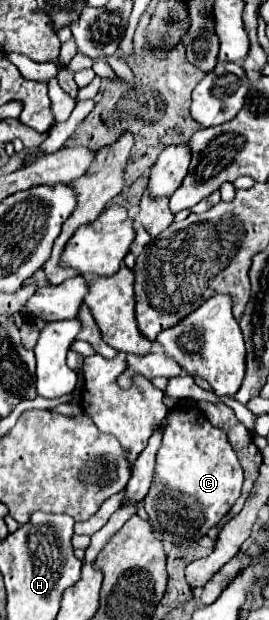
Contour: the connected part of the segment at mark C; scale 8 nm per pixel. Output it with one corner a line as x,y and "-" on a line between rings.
185,406
175,408
167,418
163,442
157,452
155,480
151,484
149,494
145,496
145,510
149,514
155,532
165,542
175,546
197,544
231,510
231,506
241,494
241,484
243,484
243,470
237,460
237,454
229,446
227,434
221,428
211,426
211,422
203,418
199,408
185,408

